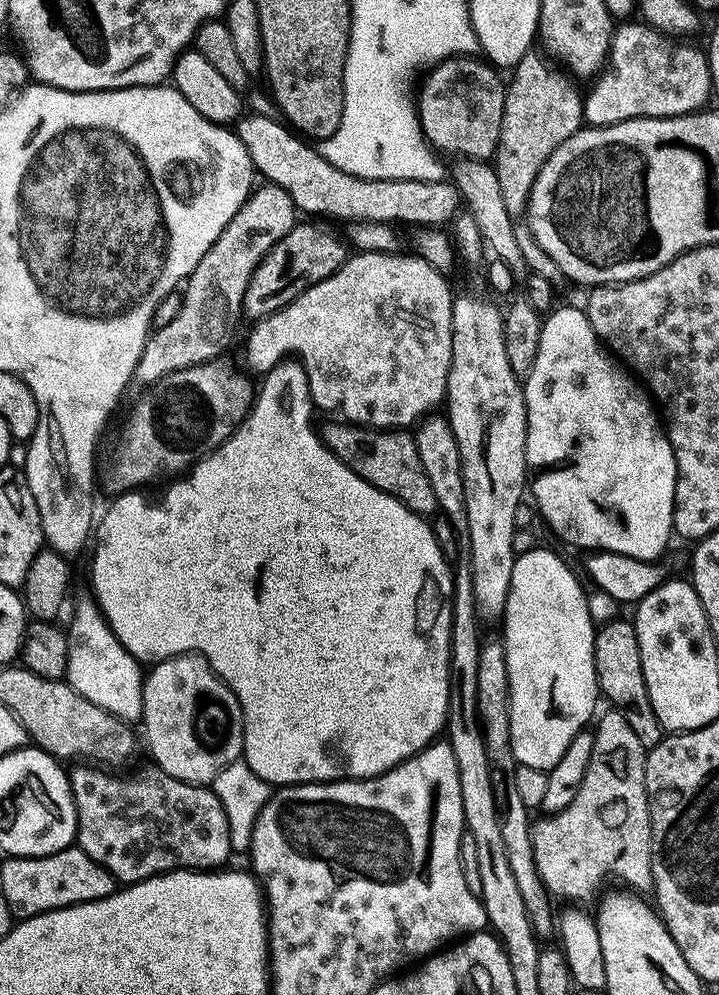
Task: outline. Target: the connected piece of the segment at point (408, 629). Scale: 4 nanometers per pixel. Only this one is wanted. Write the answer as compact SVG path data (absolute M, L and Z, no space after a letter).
M285 362L279 364L273 372L263 377L264 389L261 387L256 393L256 398L251 412L245 418L244 423L237 428L235 434L227 440L212 455L204 457L195 468L191 469L183 478L177 479L176 484L164 496L161 504L151 504L139 491L126 492L115 497L112 509L103 513L98 524L98 539L96 544L96 557L92 560L92 588L94 599L108 619L108 625L114 630L118 642L130 650L135 660L144 666L155 666L166 660L172 660L176 656L190 656L199 654L210 662L210 666L228 683L228 688L236 697L244 711L244 755L243 759L267 784L273 786L291 786L294 784L331 784L341 780L371 780L373 776L382 776L391 768L397 768L399 764L405 764L410 758L427 750L431 744L441 739L442 733L448 727L448 711L450 710L450 662L452 661L452 595L456 592L456 578L453 565L449 557L440 549L440 540L436 532L431 528L429 521L423 516L414 514L402 502L395 500L390 494L370 486L358 474L351 472L343 462L329 450L324 443L321 433L312 429L312 412L314 405L310 394L310 382L306 370L299 362Z

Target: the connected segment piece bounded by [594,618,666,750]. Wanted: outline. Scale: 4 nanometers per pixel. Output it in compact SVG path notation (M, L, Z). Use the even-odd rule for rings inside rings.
M631 619L611 620L597 631L594 662L603 699L609 700L612 703L609 705L615 711L621 712L626 722L630 722L630 727L634 734L638 734L644 748L657 748L666 738L666 733L658 722L658 714L654 714L650 690L646 690L646 674L642 670L642 646L638 646L636 625Z

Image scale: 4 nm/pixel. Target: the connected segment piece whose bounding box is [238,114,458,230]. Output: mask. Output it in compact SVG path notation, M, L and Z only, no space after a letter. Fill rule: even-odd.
M251 114L245 115L243 119L239 121L238 135L240 140L246 146L246 150L250 154L253 169L255 169L259 175L261 172L261 174L265 176L265 181L267 181L268 184L276 184L280 188L281 192L290 194L290 198L296 203L297 209L299 209L301 213L309 212L309 214L312 215L309 217L312 218L324 218L320 216L334 216L338 220L344 220L343 222L378 223L395 226L403 226L402 224L421 224L419 227L424 230L440 230L445 226L451 225L453 221L455 221L458 215L458 209L456 209L456 200L458 204L458 193L455 184L451 182L423 184L422 182L414 182L413 180L359 180L357 176L351 176L342 170L338 170L335 166L333 166L333 164L331 164L331 162L329 162L327 158L324 157L323 151L316 149L315 152L315 150L312 149L315 147L313 147L307 139L301 138L291 127L285 126L279 119L276 120L271 120L268 116L251 116Z

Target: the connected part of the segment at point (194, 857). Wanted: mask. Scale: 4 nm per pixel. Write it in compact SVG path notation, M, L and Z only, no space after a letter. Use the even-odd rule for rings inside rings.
M76 766L71 769L70 779L72 782L72 797L76 803L76 844L98 866L110 870L110 874L121 885L131 886L140 884L144 880L153 880L155 876L165 872L178 872L181 870L191 870L194 872L211 872L225 867L228 859L234 856L232 850L232 839L230 838L230 818L226 818L226 810L222 810L222 802L217 798L215 791L211 787L199 784L187 784L181 780L175 780L172 776L167 776L163 770L155 766L144 768L140 776L128 776L123 780L123 775L113 774L111 771L103 770L99 772L96 766Z

